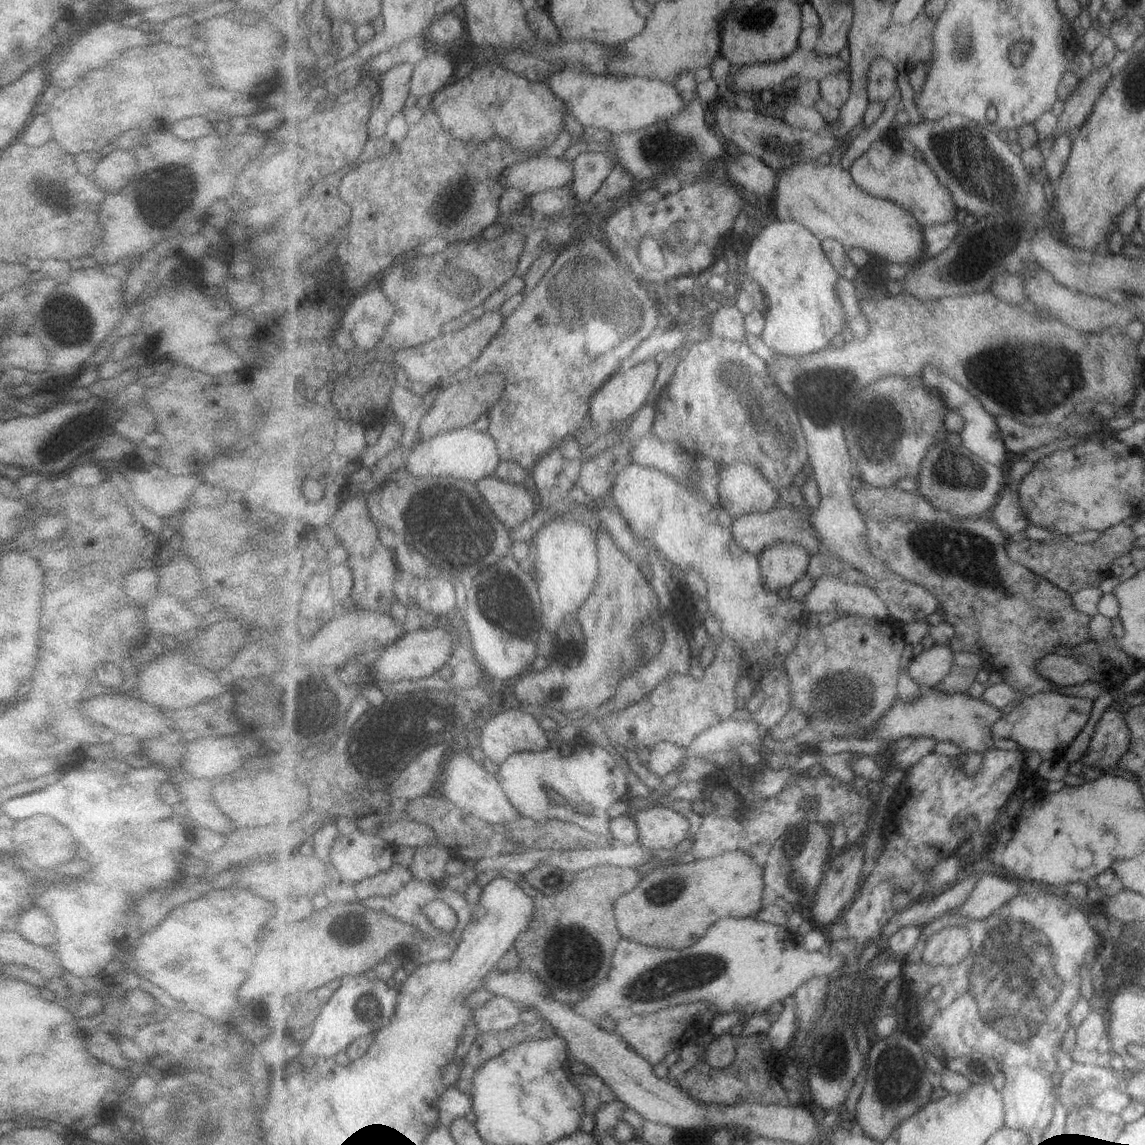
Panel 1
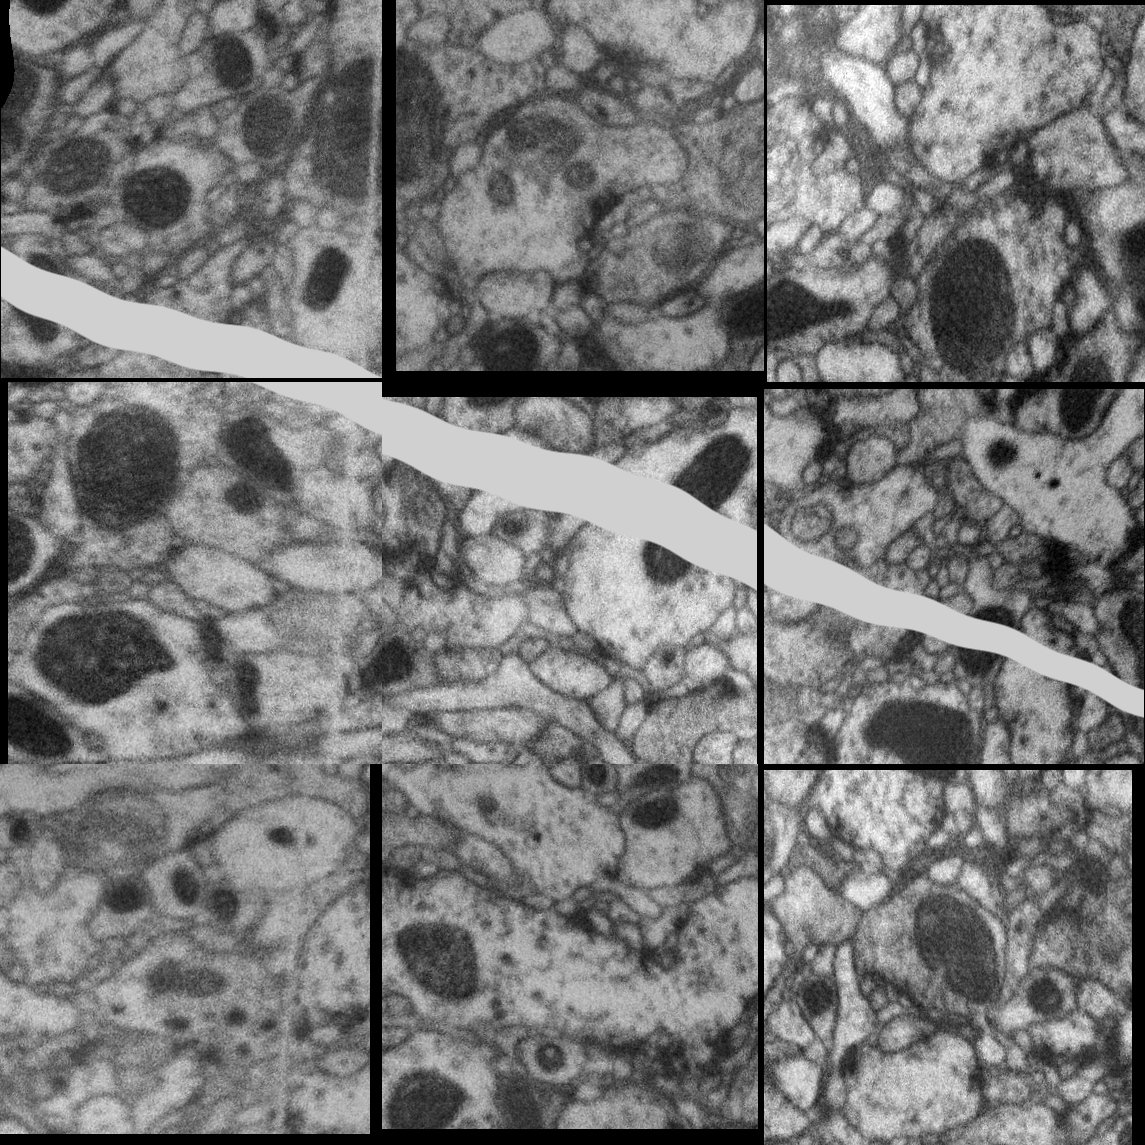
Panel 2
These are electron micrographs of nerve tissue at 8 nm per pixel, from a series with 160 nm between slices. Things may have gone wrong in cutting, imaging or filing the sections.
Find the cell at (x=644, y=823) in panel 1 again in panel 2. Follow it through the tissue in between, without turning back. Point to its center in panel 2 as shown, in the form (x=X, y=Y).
(x=716, y=752)

